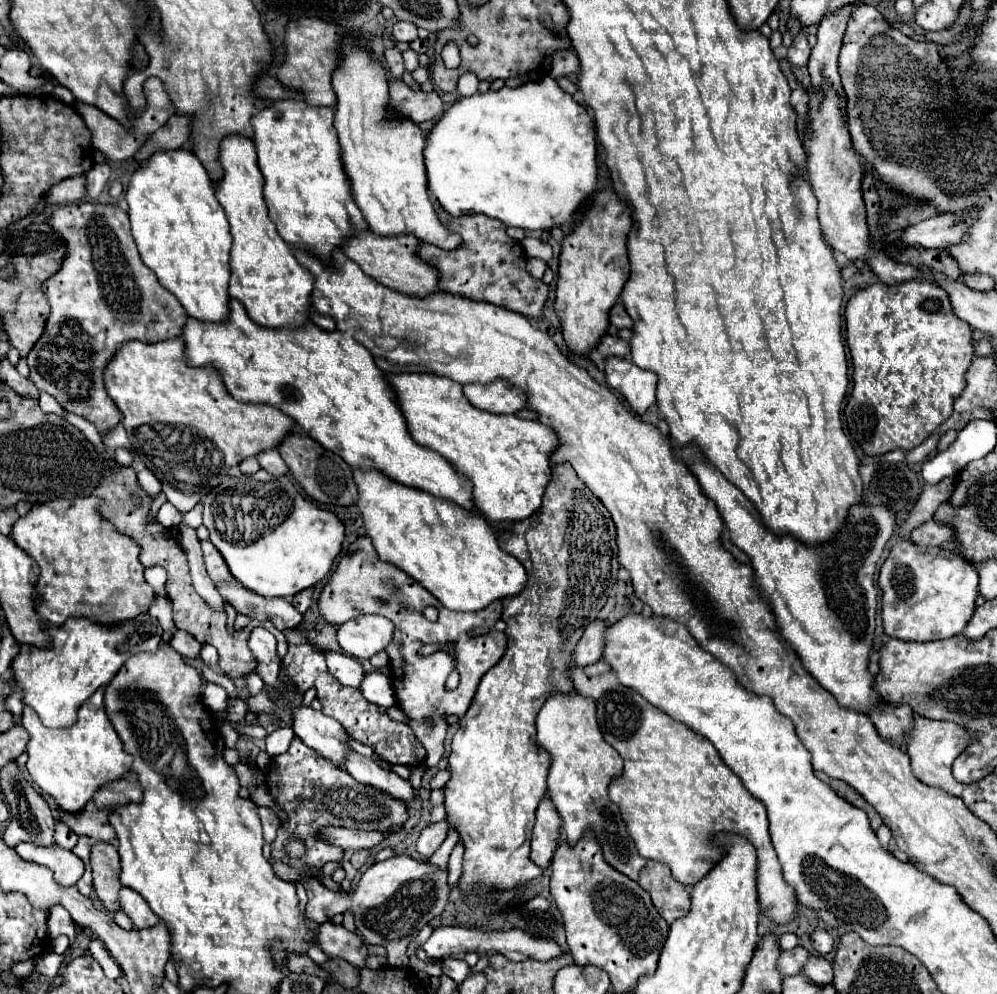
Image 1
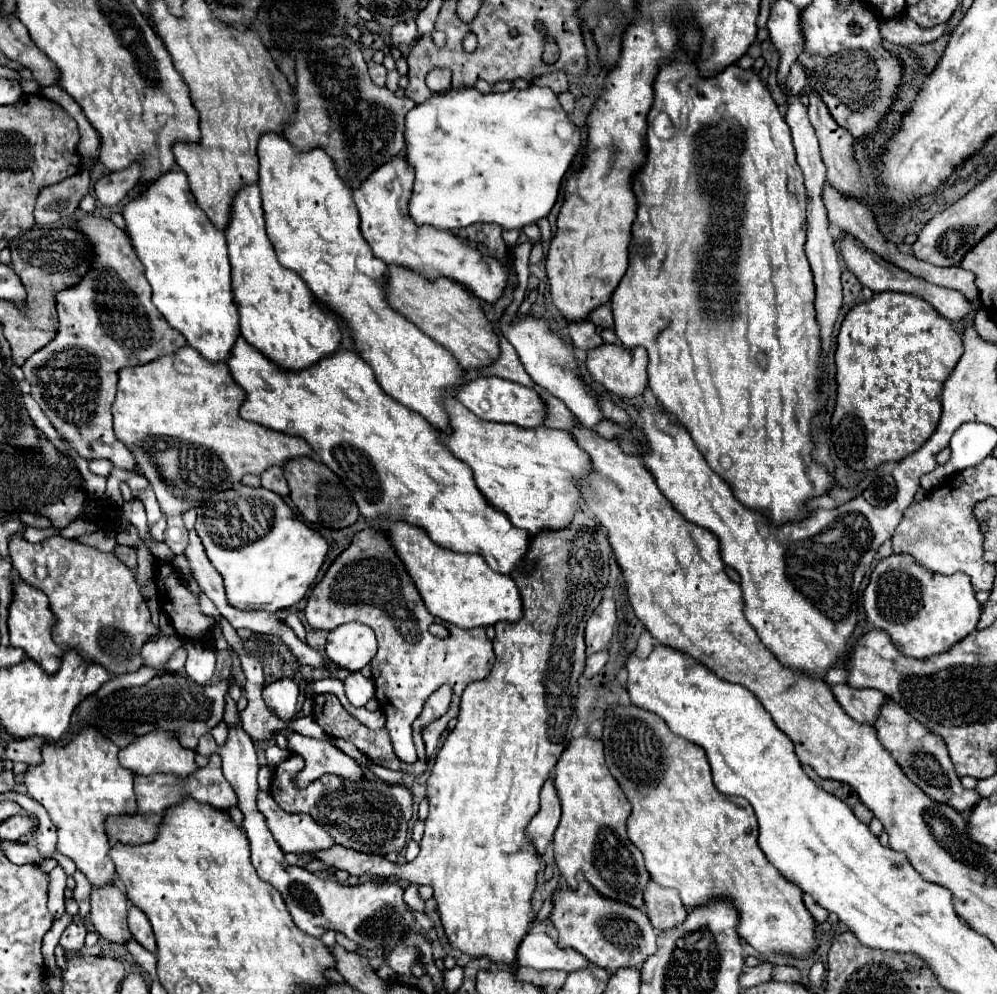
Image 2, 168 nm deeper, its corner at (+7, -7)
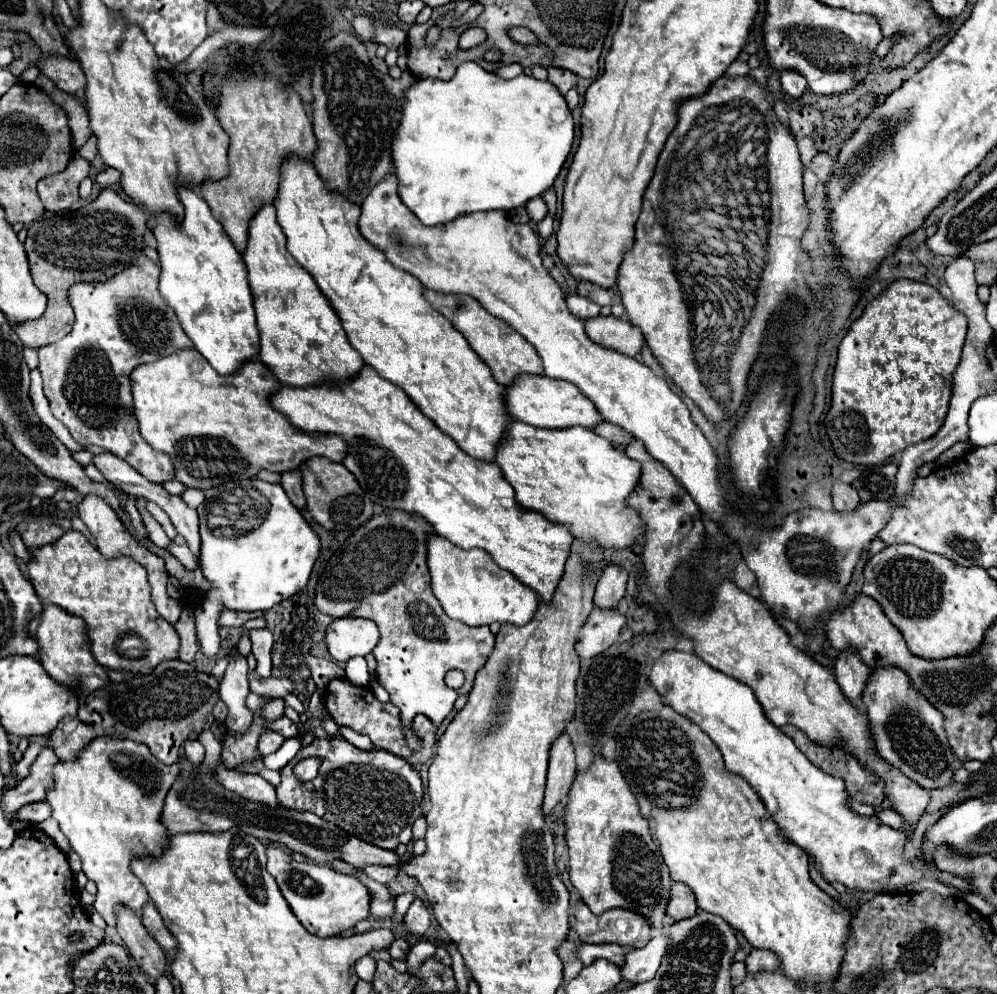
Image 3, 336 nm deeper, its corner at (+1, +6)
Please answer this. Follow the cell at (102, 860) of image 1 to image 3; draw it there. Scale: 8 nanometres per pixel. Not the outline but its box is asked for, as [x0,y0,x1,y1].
[115,906,167,978]

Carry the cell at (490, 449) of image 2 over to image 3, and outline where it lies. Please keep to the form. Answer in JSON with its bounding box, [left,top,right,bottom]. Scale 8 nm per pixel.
[493,420,643,550]

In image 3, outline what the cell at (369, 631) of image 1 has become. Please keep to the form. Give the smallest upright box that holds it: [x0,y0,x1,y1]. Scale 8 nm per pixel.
[325,618,379,664]

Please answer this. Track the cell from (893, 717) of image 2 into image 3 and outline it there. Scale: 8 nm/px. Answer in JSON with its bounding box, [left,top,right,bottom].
[863,668,955,790]

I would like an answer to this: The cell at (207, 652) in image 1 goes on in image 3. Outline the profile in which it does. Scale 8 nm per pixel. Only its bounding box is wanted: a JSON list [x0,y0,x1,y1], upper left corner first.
[195,480,321,658]

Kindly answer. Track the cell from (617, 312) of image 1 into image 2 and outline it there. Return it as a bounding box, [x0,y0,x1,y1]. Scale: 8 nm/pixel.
[589,305,613,329]

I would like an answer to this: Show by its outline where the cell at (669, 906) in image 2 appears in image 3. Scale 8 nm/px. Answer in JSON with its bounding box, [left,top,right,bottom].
[667,882,697,920]

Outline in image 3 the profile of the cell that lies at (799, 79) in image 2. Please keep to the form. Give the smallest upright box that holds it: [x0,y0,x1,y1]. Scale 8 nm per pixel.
[781,70,807,98]

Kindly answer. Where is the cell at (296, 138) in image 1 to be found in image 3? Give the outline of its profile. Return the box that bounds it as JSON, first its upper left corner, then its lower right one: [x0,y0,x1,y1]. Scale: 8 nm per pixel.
[273,156,509,462]

